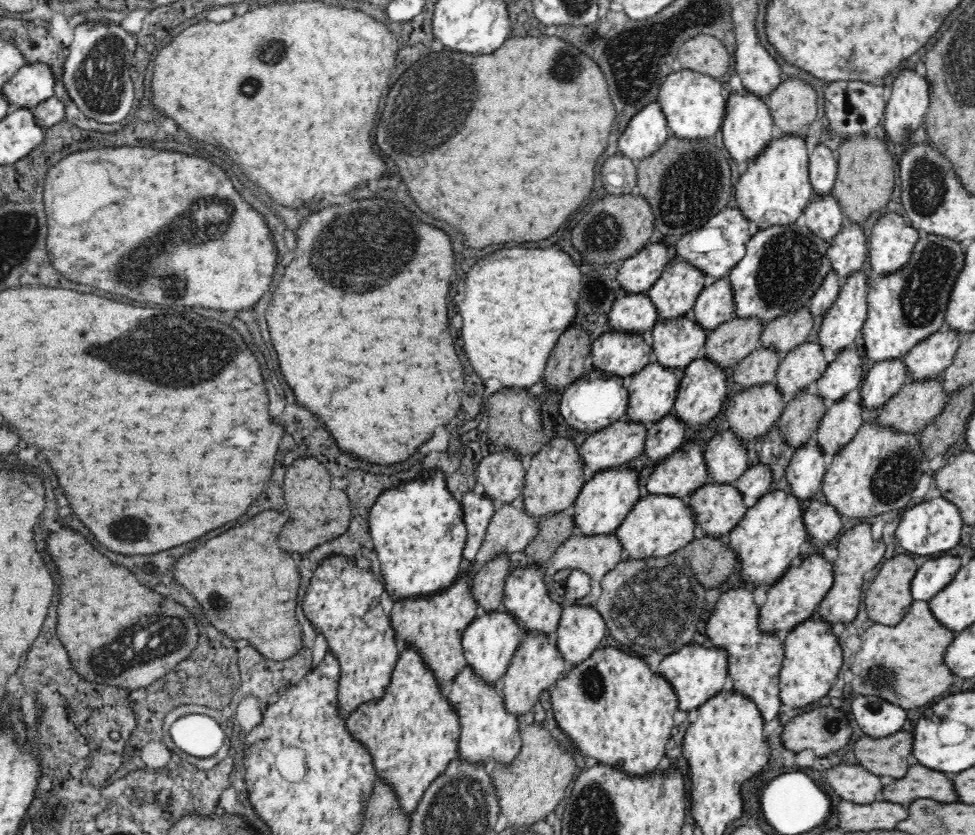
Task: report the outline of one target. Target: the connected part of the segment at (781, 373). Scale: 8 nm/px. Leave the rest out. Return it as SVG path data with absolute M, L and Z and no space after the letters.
M806 341L790 351L780 361L774 382L785 406L809 384L816 382L827 366L822 347L817 342Z

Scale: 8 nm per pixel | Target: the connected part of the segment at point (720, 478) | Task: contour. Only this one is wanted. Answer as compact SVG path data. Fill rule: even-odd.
M730 429L720 431L707 443L703 453L710 482L733 484L748 468L747 450Z

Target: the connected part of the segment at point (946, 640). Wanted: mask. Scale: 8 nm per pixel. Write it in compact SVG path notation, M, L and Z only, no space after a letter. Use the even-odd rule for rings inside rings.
M924 600L914 602L904 620L894 628L875 623L862 634L864 648L860 648L854 658L855 662L852 663L854 678L850 683L853 694L864 696L876 694L904 710L924 706L936 696L948 692L956 682L956 676L950 672L948 666L944 666L944 652L950 646L952 638L954 634L934 618L928 602Z

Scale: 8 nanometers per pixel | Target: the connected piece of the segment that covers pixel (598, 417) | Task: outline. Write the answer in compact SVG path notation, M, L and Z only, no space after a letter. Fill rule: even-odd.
M594 370L584 373L575 383L569 384L559 397L559 413L562 418L572 429L585 432L587 437L600 432L612 423L624 420L629 398L623 379Z

